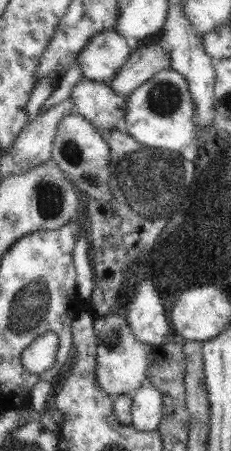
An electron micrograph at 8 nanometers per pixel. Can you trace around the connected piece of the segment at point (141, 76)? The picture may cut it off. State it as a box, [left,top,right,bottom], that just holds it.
[108,42,171,95]

